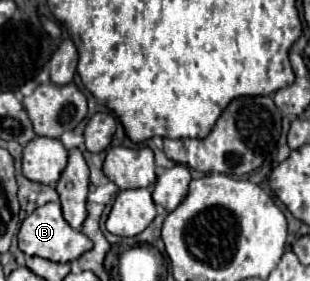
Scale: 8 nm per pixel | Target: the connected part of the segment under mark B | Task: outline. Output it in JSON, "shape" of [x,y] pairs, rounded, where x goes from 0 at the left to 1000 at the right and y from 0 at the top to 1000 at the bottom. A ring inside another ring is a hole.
{"shape":[[[158,719],[132,740],[119,740],[113,754],[100,754],[61,819],[61,883],[87,904],[87,911],[126,911],[126,918],[152,918],[171,932],[235,932],[248,925],[261,904],[274,904],[281,890],[300,883],[300,861],[255,819],[235,819],[203,762],[197,762],[197,733],[184,719]]]}

